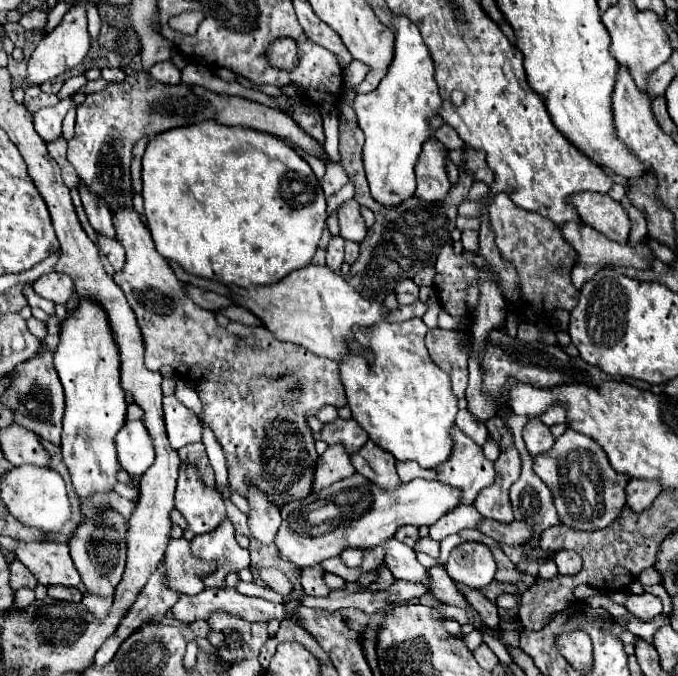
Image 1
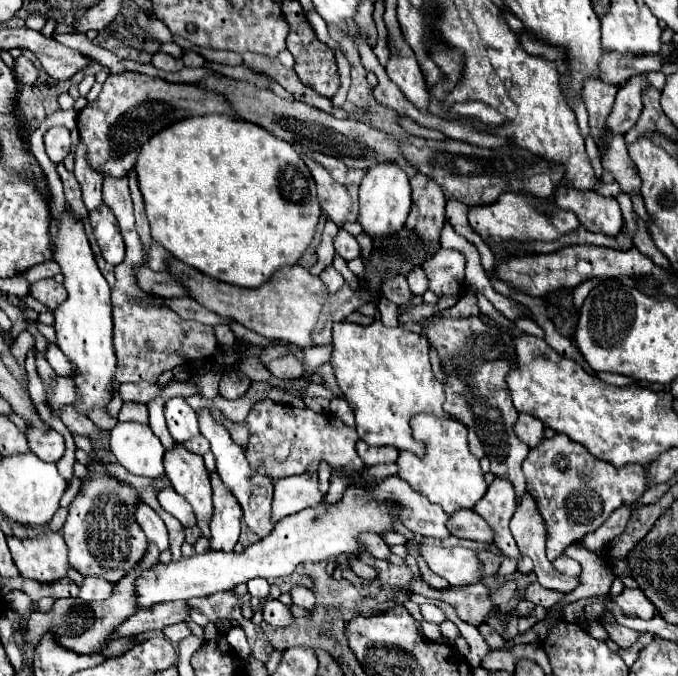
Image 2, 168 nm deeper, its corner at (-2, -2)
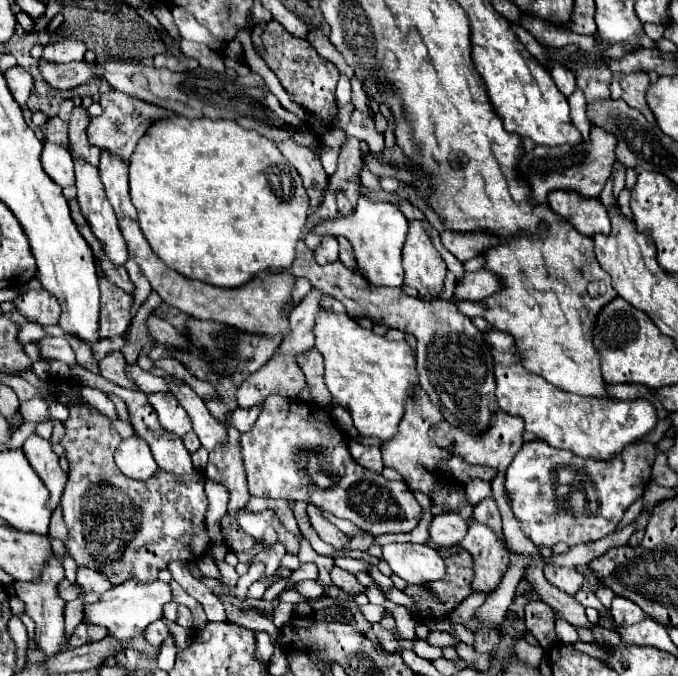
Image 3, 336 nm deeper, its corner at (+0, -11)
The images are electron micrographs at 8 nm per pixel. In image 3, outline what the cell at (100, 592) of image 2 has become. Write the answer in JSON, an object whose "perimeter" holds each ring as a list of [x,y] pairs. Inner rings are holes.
{"perimeter":[[[79,567],[77,583],[81,585],[85,593],[97,593],[97,595],[103,595],[111,587],[111,583],[103,575],[97,575],[97,571],[87,569],[87,567]]]}

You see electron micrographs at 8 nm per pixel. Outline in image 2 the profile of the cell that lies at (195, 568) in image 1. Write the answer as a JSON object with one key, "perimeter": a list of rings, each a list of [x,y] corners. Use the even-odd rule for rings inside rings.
{"perimeter":[[[349,486],[339,504],[327,506],[321,502],[319,506],[311,506],[307,510],[301,510],[299,514],[291,514],[279,520],[267,538],[251,544],[241,554],[211,550],[205,554],[195,554],[187,560],[183,558],[179,562],[159,562],[151,570],[139,574],[139,578],[135,580],[135,600],[139,608],[151,608],[159,602],[189,600],[195,596],[209,596],[221,590],[233,590],[235,586],[245,584],[251,578],[289,576],[293,574],[297,564],[331,560],[345,552],[359,556],[361,552],[365,552],[365,548],[357,542],[357,536],[361,532],[389,532],[391,526],[397,522],[397,516],[397,506],[389,508],[385,504],[377,504],[377,500],[365,488]]]}

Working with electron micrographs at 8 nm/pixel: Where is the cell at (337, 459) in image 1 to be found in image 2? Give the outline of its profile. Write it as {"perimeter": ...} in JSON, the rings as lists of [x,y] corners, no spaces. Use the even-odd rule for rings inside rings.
{"perimeter":[[[305,472],[299,476],[275,480],[271,518],[275,518],[279,522],[279,518],[285,518],[299,510],[305,510],[313,504],[319,504],[321,500],[323,500],[323,494],[319,492],[317,474]]]}

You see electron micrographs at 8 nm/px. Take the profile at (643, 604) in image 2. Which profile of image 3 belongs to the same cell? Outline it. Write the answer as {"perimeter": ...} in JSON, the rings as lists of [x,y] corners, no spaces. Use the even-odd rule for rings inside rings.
{"perimeter":[[[615,597],[613,605],[611,605],[611,615],[617,619],[617,623],[621,625],[635,625],[641,623],[645,619],[645,613],[641,611],[639,605],[635,605],[633,601],[625,599],[625,597]]]}

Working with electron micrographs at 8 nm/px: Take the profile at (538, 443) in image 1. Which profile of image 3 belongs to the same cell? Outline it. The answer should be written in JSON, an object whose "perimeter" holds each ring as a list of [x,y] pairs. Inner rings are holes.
{"perimeter":[[[499,409],[495,415],[495,421],[493,421],[493,427],[489,429],[489,435],[485,435],[485,439],[473,439],[471,435],[465,435],[463,431],[457,431],[457,427],[449,427],[449,423],[443,421],[441,427],[437,427],[437,431],[433,431],[433,439],[437,439],[437,443],[441,443],[441,445],[453,447],[453,453],[463,457],[467,463],[489,465],[489,467],[505,473],[513,461],[513,457],[517,455],[517,451],[523,445],[523,419],[513,417]]]}

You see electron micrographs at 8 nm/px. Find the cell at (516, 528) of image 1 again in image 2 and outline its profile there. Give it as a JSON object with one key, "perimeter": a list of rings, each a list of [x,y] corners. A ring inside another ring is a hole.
{"perimeter":[[[457,510],[455,514],[451,514],[447,520],[447,530],[451,530],[451,536],[487,544],[491,544],[493,538],[493,532],[487,522],[483,522],[483,518],[473,510]]]}

